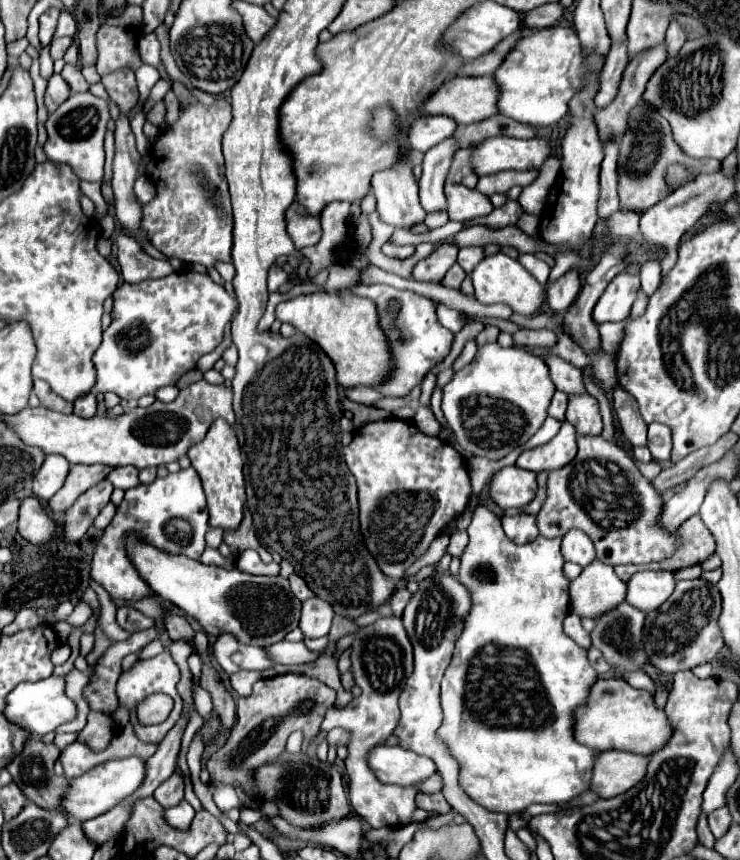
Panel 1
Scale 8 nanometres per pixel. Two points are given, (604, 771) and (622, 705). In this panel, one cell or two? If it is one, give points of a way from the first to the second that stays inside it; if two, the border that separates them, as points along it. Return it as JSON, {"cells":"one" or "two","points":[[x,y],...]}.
{"cells":"two","points":[[601,752],[612,749],[621,749],[624,751],[636,752],[640,755],[651,756]]}

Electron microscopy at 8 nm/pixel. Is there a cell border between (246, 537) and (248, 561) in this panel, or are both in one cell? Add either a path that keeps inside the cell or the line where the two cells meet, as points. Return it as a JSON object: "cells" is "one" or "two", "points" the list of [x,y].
{"cells":"two","points":[[237,557],[240,556],[240,553],[251,549],[259,553],[264,563],[268,564],[273,561]]}

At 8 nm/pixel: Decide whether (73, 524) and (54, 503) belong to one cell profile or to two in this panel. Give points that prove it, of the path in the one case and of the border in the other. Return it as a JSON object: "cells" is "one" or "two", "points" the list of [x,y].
{"cells":"two","points":[[64,512],[74,504],[74,501],[82,493],[85,493],[90,487],[93,487],[105,478]]}

